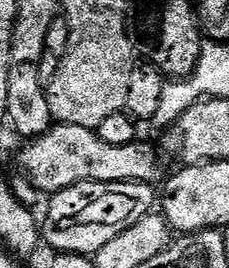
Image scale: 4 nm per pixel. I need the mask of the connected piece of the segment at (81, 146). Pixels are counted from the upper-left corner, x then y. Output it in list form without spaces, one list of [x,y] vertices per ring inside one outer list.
[[[55,123],[47,134],[24,142],[22,146],[18,170],[28,175],[31,184],[47,197],[82,183],[155,185],[164,178],[163,167],[155,160],[155,151],[149,144],[136,141],[129,145],[109,145],[101,141],[98,130],[81,125]]]

